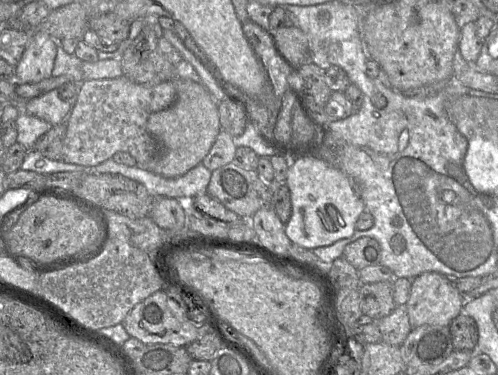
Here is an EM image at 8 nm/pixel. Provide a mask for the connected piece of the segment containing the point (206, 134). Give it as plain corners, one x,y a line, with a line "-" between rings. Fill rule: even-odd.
175,77
172,81
177,93
175,102
168,108
151,114
146,124
147,131
159,145
159,155
151,171
169,179
180,177
201,164
221,131
218,102
208,90
192,80

